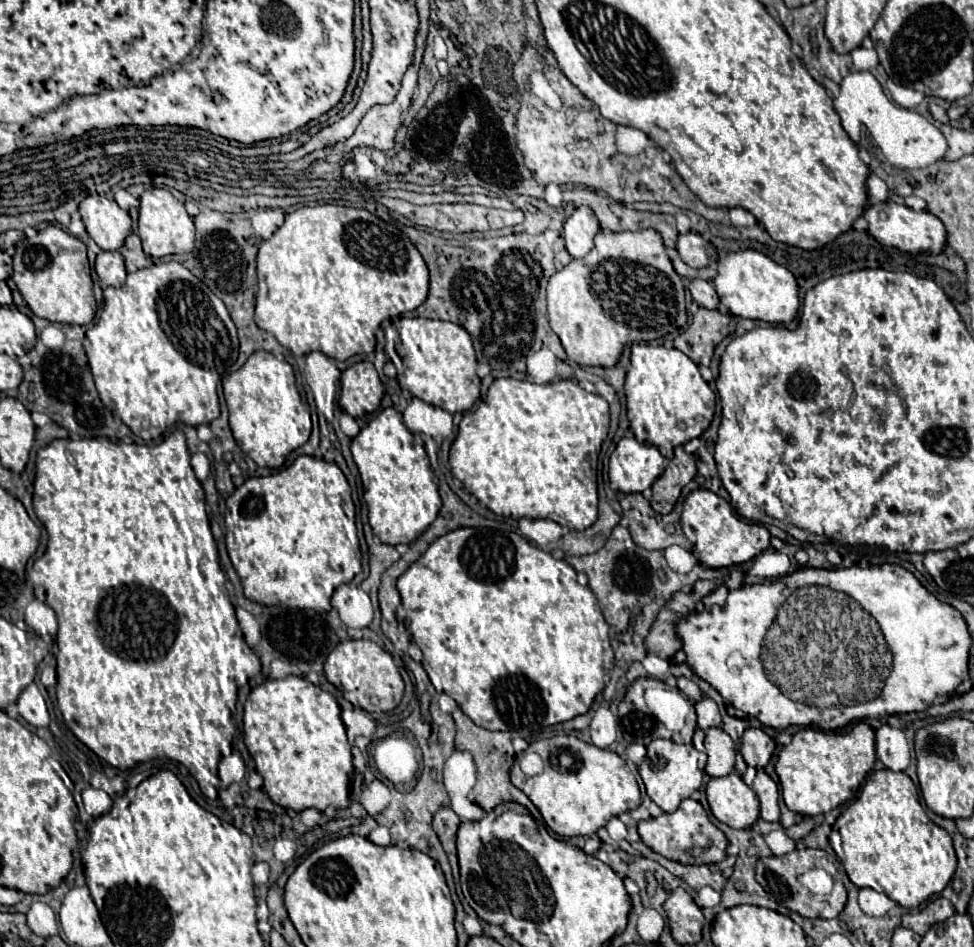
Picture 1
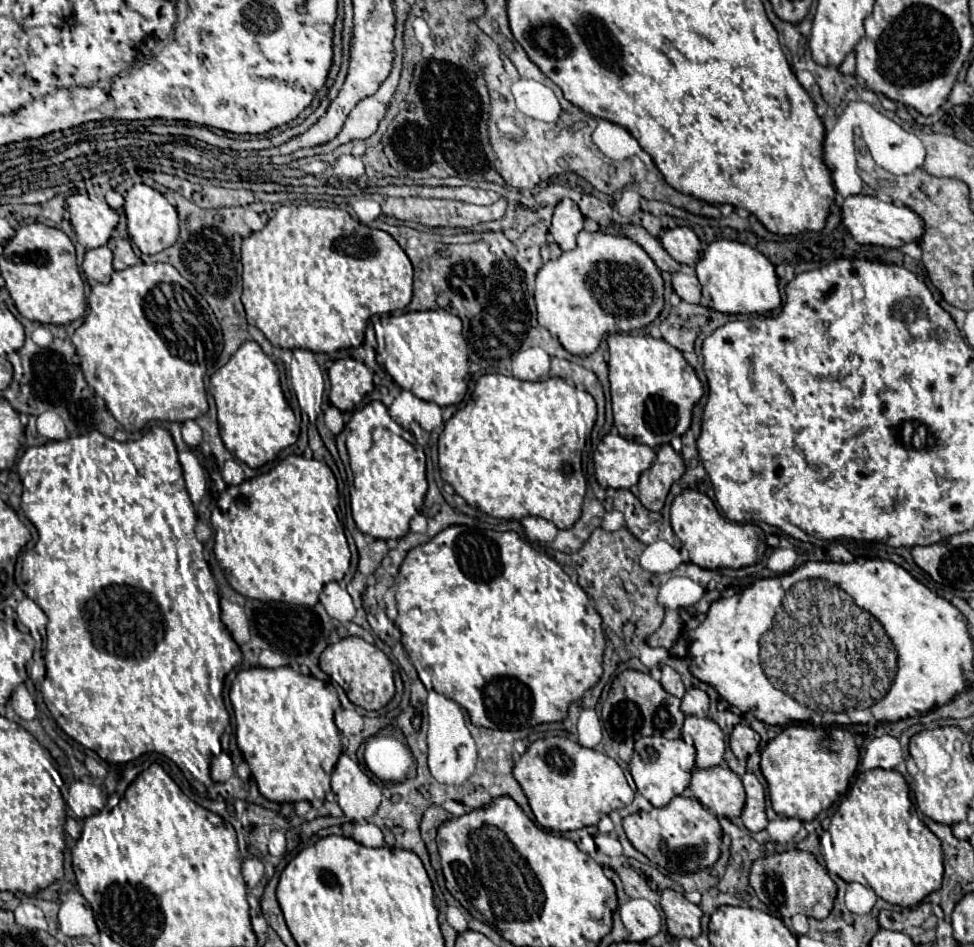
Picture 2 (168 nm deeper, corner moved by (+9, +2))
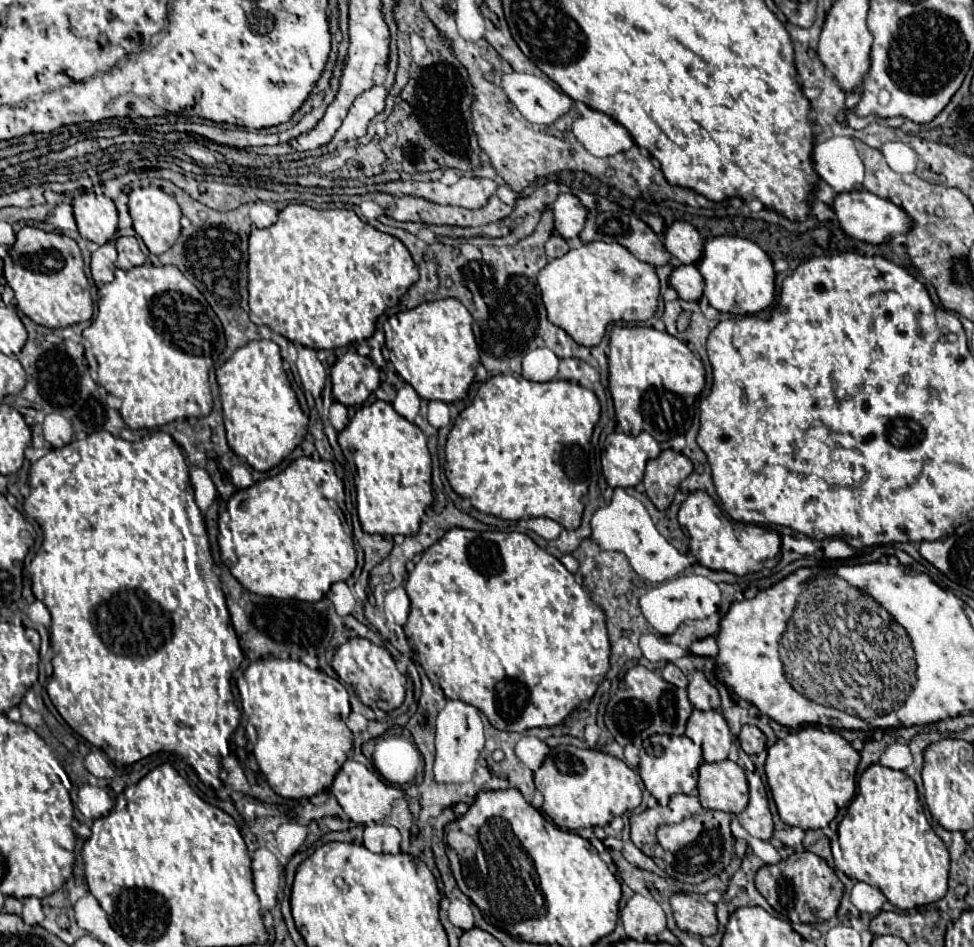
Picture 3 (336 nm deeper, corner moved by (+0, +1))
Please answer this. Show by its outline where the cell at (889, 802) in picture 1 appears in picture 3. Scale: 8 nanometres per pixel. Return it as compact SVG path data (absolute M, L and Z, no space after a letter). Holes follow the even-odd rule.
M880 763L870 765L858 781L858 793L848 805L844 819L838 825L837 834L837 840L831 842L835 869L856 881L876 885L886 895L886 899L898 909L908 911L912 907L940 901L946 895L948 867L950 867L948 849L944 847L942 839L932 831L924 815L916 783L904 771L894 771Z

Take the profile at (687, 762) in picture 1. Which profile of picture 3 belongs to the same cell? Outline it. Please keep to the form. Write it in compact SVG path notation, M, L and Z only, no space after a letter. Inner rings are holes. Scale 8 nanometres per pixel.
M652 735L642 743L640 749L640 777L646 789L658 799L660 805L668 805L670 797L676 793L692 793L698 783L698 767L702 763L702 749L690 741L686 735L668 737L668 735Z

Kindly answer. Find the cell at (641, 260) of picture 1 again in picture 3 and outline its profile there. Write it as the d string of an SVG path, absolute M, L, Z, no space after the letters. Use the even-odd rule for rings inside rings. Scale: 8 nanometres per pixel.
M592 241L552 259L540 273L538 285L548 319L562 327L578 345L594 347L614 321L648 321L656 311L660 281L656 269L636 259L618 243Z

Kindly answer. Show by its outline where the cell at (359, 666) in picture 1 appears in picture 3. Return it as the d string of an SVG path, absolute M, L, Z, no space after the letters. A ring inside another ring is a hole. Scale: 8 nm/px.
M348 639L344 645L340 645L332 659L332 669L338 673L338 677L352 685L356 695L364 705L370 709L382 709L392 711L402 705L404 693L406 693L406 677L398 671L392 655L388 649L378 647L370 643L368 639Z

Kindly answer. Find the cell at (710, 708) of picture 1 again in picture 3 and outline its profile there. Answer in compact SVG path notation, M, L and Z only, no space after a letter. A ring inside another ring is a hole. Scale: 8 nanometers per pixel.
M694 671L690 675L688 699L700 711L708 711L708 709L718 709L720 707L720 695L718 695L716 687L708 683L708 679L704 677L702 671Z

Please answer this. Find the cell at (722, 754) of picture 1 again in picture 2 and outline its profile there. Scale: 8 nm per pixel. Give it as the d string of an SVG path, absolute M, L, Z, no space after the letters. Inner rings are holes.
M686 716L681 730L683 740L691 736L697 750L697 768L713 768L723 762L725 738L721 728L709 718Z

